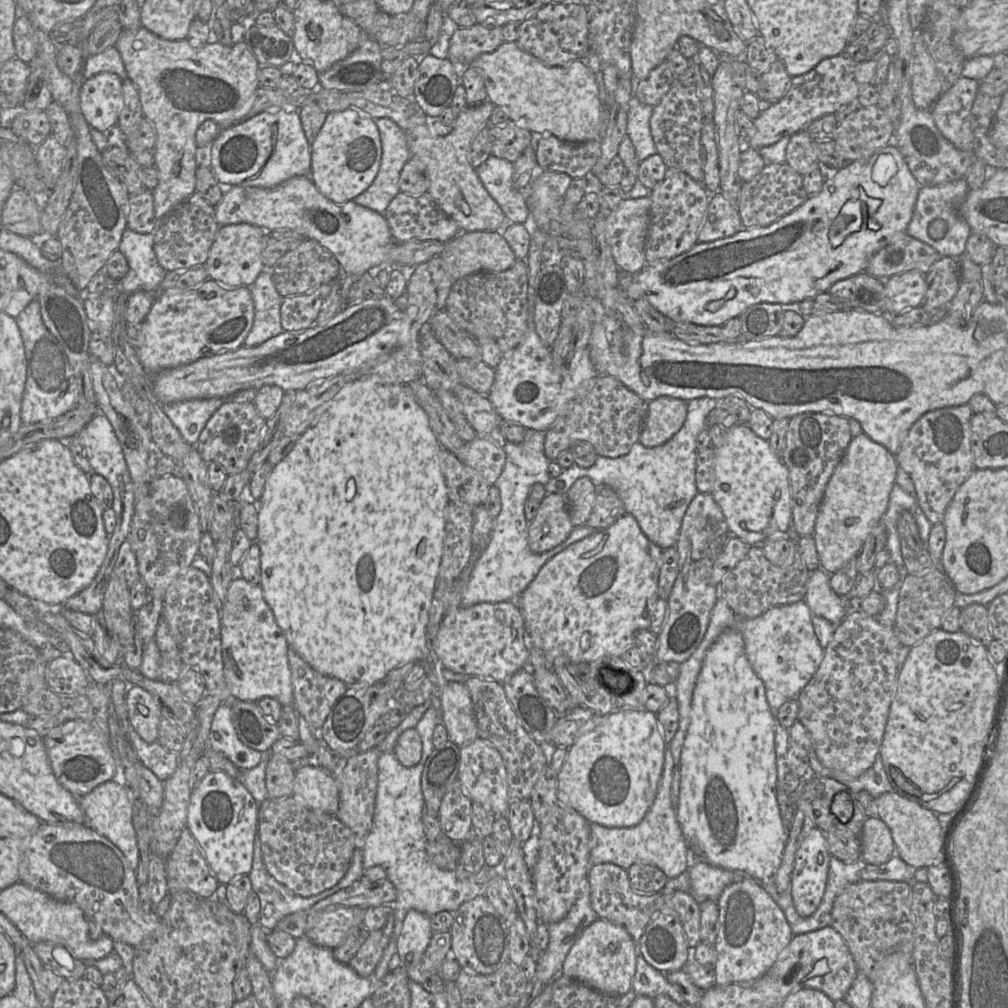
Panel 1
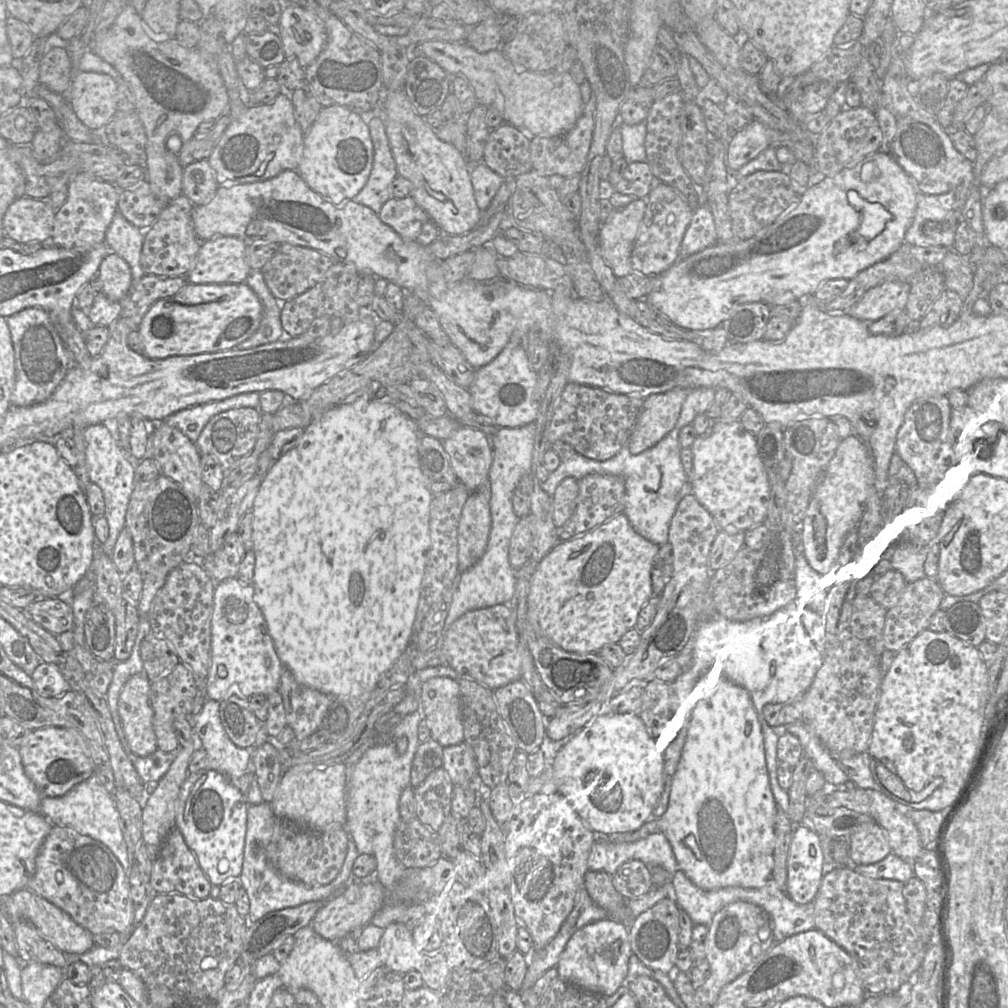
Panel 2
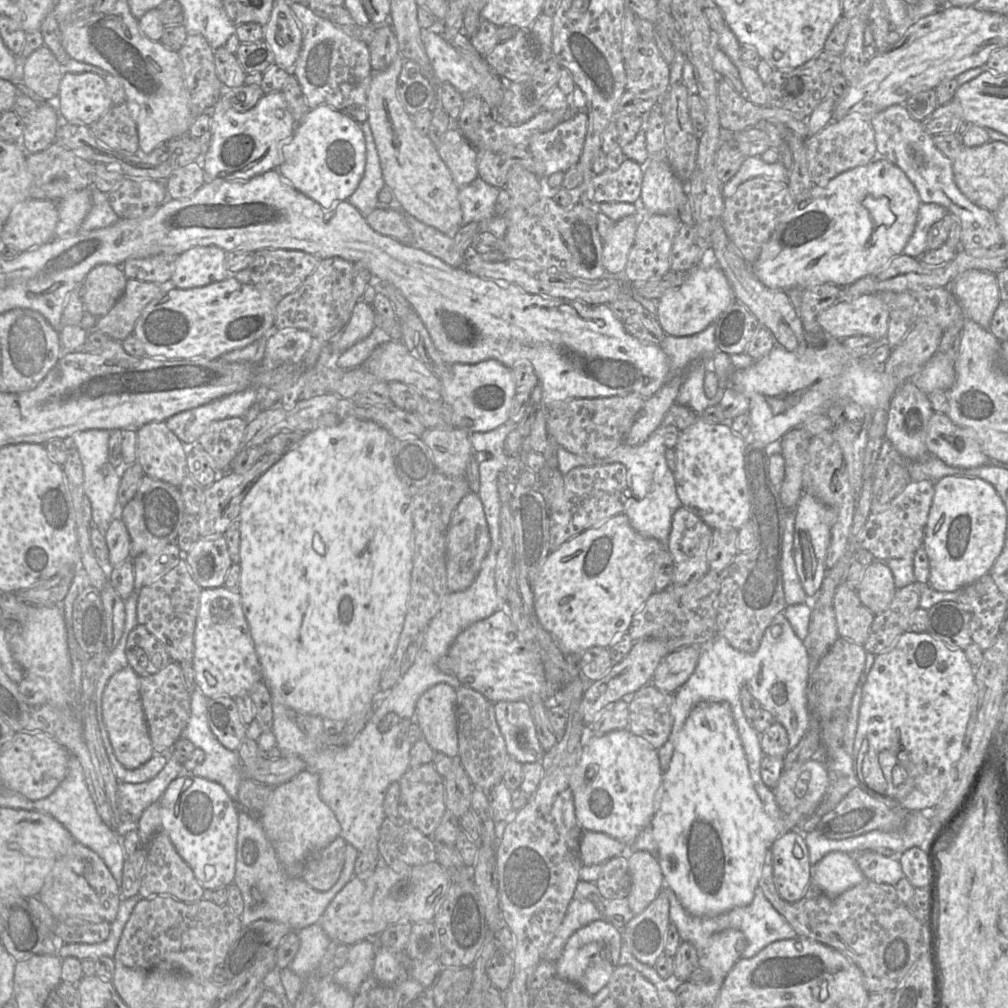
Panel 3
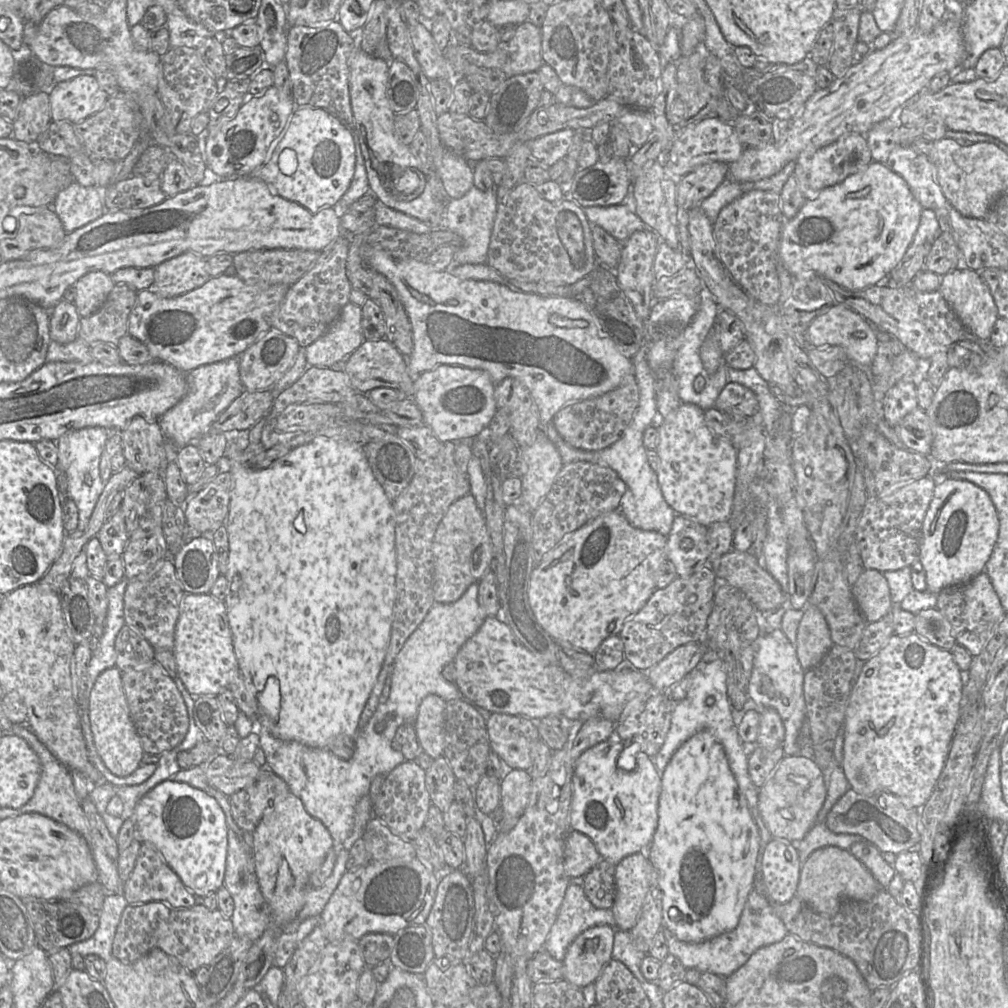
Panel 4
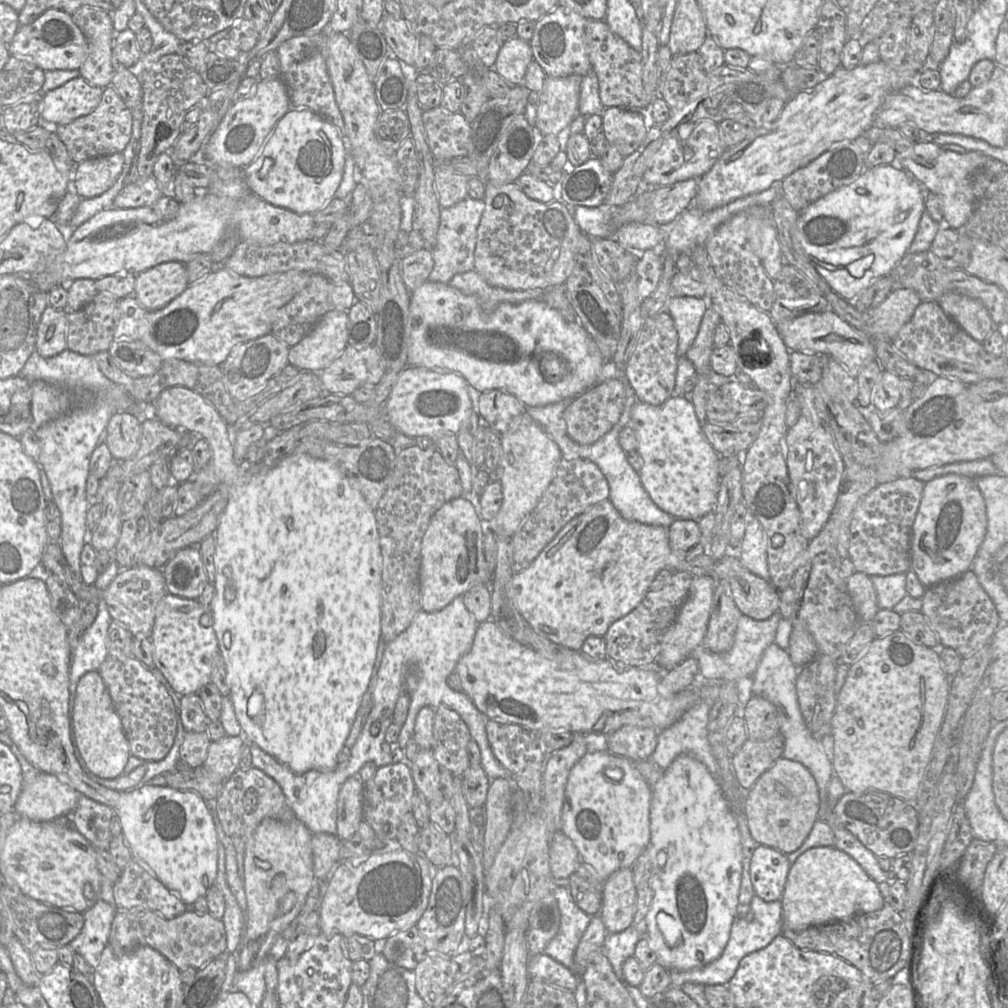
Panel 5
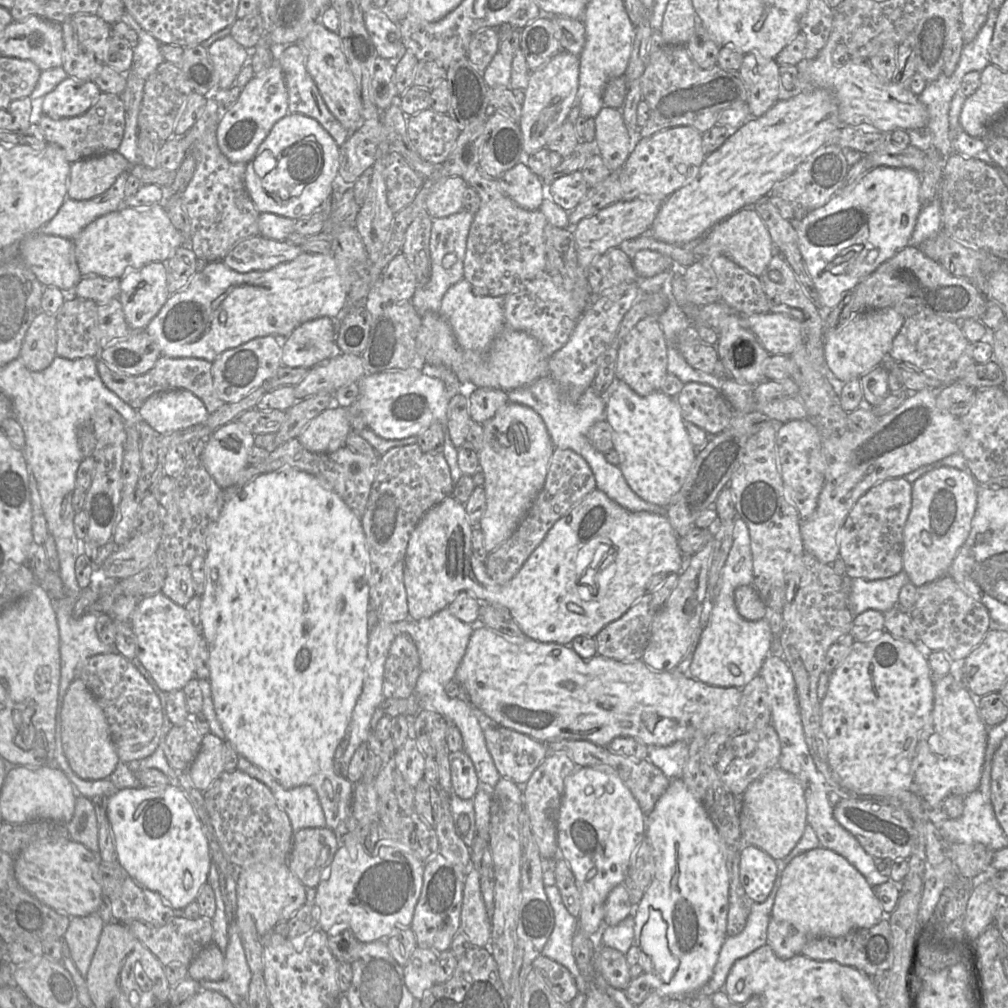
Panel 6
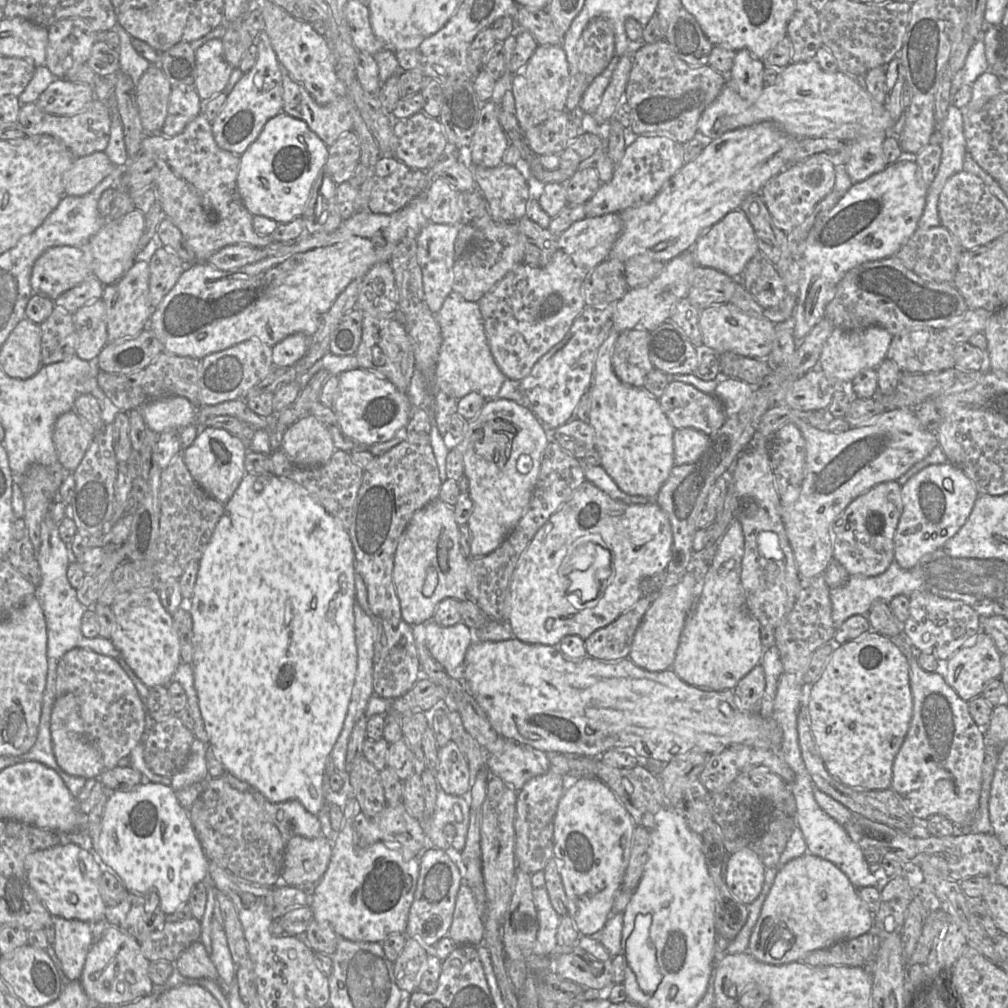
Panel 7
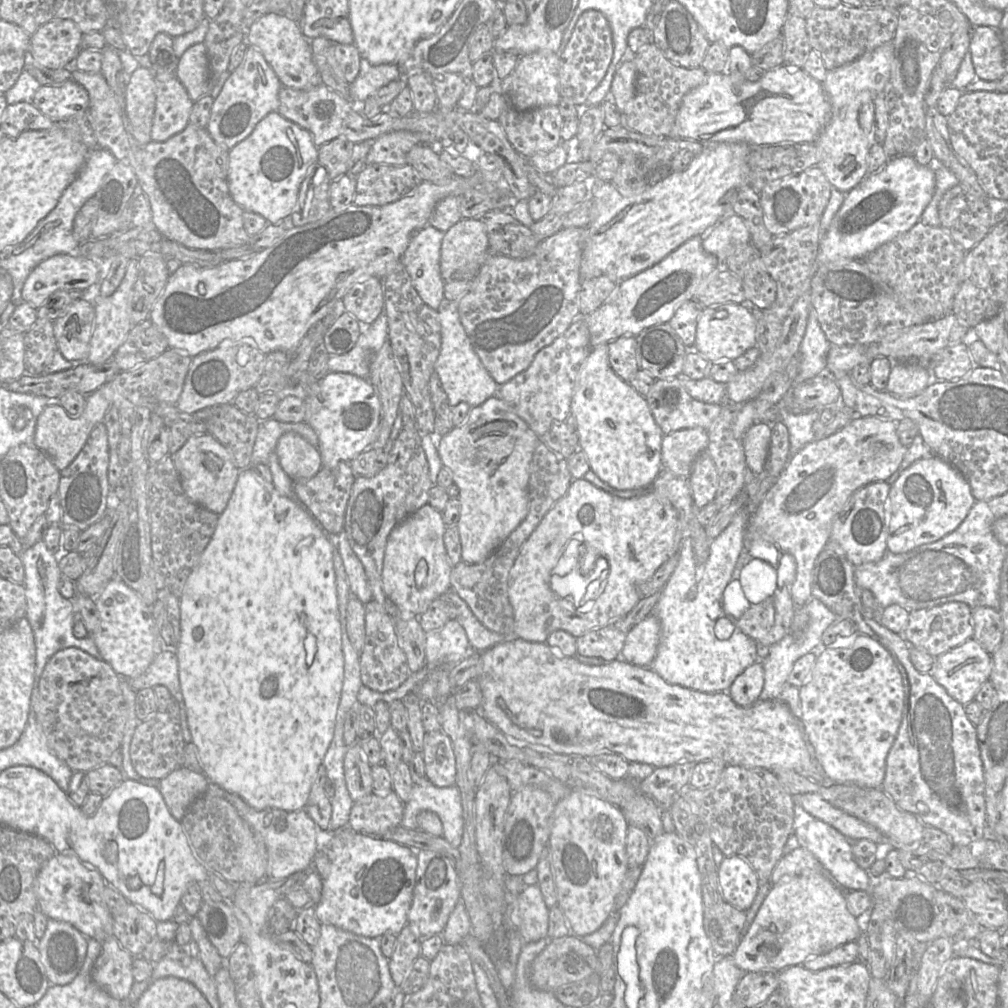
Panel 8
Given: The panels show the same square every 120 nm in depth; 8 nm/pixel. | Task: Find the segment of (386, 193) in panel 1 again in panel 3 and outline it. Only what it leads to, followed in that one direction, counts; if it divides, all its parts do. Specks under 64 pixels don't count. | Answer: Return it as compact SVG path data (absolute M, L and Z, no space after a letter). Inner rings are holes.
M368 121L360 124L365 137L366 163L362 179L347 201L364 216L379 208L378 194L385 187L380 159Z

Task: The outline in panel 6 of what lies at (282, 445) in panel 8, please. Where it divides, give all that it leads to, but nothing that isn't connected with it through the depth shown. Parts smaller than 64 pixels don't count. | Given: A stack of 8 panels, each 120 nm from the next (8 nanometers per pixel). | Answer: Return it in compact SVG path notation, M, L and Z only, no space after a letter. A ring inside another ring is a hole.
M357 401L349 407L325 409L308 423L297 439L311 452L332 453L346 446L352 418L356 416L359 416Z

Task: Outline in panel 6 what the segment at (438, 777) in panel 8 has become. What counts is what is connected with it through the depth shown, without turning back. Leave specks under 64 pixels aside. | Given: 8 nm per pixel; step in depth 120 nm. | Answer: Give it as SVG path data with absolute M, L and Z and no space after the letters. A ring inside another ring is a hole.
M463 750L449 754L453 792L461 799L473 798L480 780L469 755Z

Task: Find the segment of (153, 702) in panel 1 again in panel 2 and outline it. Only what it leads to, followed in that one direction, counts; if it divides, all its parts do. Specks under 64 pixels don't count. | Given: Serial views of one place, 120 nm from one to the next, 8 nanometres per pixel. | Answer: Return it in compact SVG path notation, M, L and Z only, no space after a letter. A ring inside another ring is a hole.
M144 673L133 675L123 686L118 699L118 713L127 744L140 757L157 750L150 683Z

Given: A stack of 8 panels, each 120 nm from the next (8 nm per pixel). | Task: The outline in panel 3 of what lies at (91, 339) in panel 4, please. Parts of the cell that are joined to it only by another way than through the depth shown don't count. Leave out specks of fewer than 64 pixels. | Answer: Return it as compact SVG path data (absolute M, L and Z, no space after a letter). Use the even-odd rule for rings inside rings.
M128 279L123 295L106 315L97 318L94 330L102 332L110 339L123 341L133 333L146 305L169 288L173 288L171 283L157 284Z

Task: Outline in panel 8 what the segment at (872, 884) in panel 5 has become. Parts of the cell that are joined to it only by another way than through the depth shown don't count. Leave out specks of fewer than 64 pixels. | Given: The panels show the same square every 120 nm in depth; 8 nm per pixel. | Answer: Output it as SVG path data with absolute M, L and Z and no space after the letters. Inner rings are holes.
M819 871L785 876L771 885L748 931L731 957L743 971L781 971L802 965L808 958L856 941L863 932L862 921L847 909L846 891Z

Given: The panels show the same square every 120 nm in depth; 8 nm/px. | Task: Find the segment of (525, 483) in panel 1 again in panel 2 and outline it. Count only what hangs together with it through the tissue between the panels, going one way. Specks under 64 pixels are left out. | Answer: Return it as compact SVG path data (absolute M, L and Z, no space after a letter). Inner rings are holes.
M528 423L519 427L502 427L496 434L490 437L493 460L488 473L488 479L491 484L491 497L489 508L491 514L491 530L485 553L481 559L469 570L460 573L457 589L453 593L449 612L445 621L445 630L449 628L457 619L465 613L483 608L489 608L495 605L508 604L515 592L516 570L509 562L509 544L512 533L520 518L516 516L512 505L512 496L520 479L532 469L532 453L535 439L535 423Z

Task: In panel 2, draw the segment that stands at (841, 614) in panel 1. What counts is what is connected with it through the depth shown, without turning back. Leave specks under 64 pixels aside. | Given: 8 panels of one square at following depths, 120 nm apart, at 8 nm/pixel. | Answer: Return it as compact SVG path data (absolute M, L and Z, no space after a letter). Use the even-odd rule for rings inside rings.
M803 553L795 556L796 601L799 606L822 610L827 602L826 580L811 568Z

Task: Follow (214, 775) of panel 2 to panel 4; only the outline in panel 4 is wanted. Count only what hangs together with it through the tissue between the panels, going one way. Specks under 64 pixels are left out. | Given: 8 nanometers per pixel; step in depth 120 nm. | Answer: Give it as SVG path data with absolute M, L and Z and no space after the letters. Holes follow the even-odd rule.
M165 780L141 798L133 821L135 839L154 845L196 897L224 886L229 828L224 812L213 797L187 783Z

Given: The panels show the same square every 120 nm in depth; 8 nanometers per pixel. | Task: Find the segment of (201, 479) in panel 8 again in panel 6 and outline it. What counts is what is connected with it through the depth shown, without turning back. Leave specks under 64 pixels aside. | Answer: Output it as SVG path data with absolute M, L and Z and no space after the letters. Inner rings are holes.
M232 421L214 430L206 439L199 458L223 490L235 486L249 465L247 457L254 446L254 437L243 424Z

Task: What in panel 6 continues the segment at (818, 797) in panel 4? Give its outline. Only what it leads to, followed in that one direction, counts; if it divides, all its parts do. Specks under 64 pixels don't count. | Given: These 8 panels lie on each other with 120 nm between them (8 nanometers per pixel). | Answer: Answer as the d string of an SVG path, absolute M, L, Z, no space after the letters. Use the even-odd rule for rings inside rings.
M776 766L753 781L740 796L740 829L743 841L760 848L774 860L784 859L796 846L807 825L807 806L799 781Z

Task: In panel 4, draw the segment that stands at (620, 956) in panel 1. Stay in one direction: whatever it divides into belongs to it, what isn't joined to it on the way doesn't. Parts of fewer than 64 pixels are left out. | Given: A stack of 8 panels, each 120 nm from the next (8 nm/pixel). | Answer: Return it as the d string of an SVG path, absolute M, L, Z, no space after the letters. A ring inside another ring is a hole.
M595 925L579 934L562 961L563 978L580 989L594 983L612 959L615 929L609 925Z

